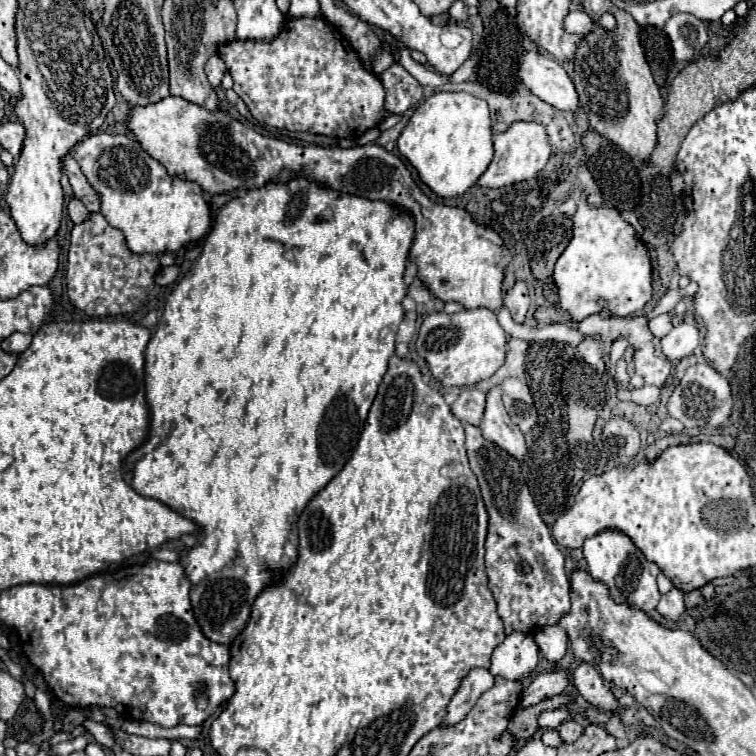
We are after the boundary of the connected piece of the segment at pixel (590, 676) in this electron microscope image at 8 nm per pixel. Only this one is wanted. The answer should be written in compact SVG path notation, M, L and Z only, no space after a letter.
M580 662L572 670L572 682L574 682L578 694L582 698L586 698L590 704L598 706L600 710L614 712L618 708L618 702L616 702L614 694L608 690L608 686L604 686L600 674L596 672L596 668L592 664Z

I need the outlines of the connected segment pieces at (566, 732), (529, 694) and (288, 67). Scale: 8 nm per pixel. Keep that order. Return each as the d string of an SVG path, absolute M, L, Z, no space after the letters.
M566 720L566 722L560 724L558 732L560 732L564 742L576 742L580 738L580 734L582 734L582 726L576 720Z
M546 672L546 674L538 674L536 678L532 678L524 690L522 690L522 698L520 698L520 706L518 708L530 708L536 706L538 702L558 696L562 694L562 690L568 686L568 672Z
M322 16L288 18L270 42L264 40L230 40L218 46L228 74L234 80L234 92L244 100L250 114L266 126L292 132L310 132L334 138L360 138L366 130L376 128L390 112L384 108L384 86L380 78L366 70L350 42Z

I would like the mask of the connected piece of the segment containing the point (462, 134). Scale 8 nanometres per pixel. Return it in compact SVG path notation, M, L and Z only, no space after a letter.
M436 92L418 104L398 138L398 150L418 170L422 182L442 198L464 194L494 158L488 104L468 92Z

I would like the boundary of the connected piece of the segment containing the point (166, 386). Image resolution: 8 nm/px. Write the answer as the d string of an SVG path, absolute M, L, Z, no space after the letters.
M292 178L288 182L268 182L266 186L262 188L254 188L254 190L248 190L244 196L236 196L232 200L228 200L228 204L224 208L220 208L216 220L214 220L214 226L210 230L210 234L206 236L204 240L204 248L202 248L202 254L198 256L198 260L194 262L194 266L190 268L190 272L184 274L184 278L176 284L176 288L172 290L172 294L168 296L166 300L166 306L164 306L164 314L158 322L158 328L156 332L152 334L148 346L146 346L146 402L148 402L148 408L150 408L150 436L148 436L148 442L144 442L138 450L134 450L126 464L128 464L128 480L130 480L130 486L146 496L146 498L154 498L154 500L162 500L162 504L166 504L168 508L176 510L180 516L192 516L194 522L198 522L202 534L202 544L192 548L188 552L188 556L180 558L180 564L186 568L186 574L192 582L192 606L194 606L194 614L196 614L196 620L202 628L202 632L212 640L212 642L218 642L218 644L230 644L240 632L242 628L246 626L248 618L250 618L250 606L254 602L254 598L260 594L260 590L264 586L268 586L272 582L272 578L284 570L284 568L290 568L294 562L296 562L296 556L298 556L298 530L296 530L296 520L300 516L300 512L304 510L304 506L308 504L308 500L322 488L326 486L326 482L330 482L330 478L334 478L334 474L338 474L338 470L342 470L342 466L346 464L346 456L352 454L352 450L356 448L356 442L360 438L360 432L364 428L364 422L366 422L366 416L368 416L368 410L370 410L370 404L376 396L376 390L386 374L386 368L388 368L388 360L390 356L394 354L394 340L396 340L396 332L398 332L398 326L400 322L404 320L404 308L402 308L402 298L406 296L408 292L408 284L404 282L404 270L406 270L406 260L408 260L408 252L410 252L410 246L412 246L412 238L414 238L414 218L412 214L400 210L398 206L390 204L390 202L384 202L384 200L368 200L368 198L362 198L362 196L352 196L352 194L340 194L336 190L330 190L326 186L320 186L316 184L314 180L306 180L306 178Z

